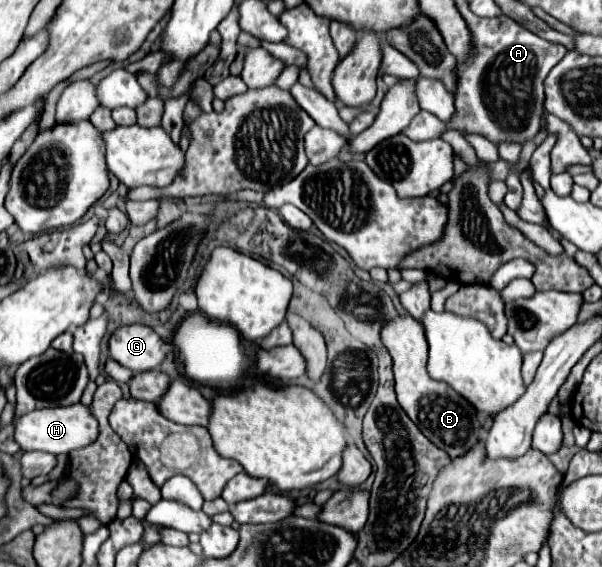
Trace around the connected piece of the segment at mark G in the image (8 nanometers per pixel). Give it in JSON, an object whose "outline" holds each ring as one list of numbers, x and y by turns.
{"outline":[[142,324,118,326,108,340,110,356,132,372,154,370,164,360,160,336]]}

